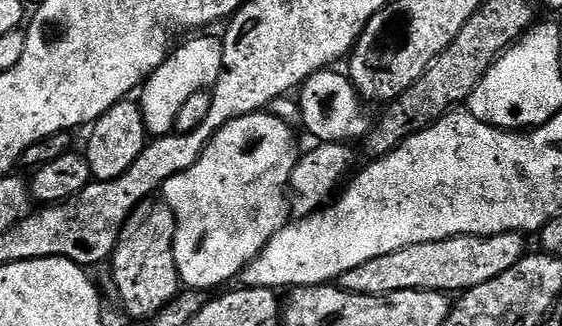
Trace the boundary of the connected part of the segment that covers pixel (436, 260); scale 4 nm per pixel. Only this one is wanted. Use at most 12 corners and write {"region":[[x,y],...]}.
{"region":[[522,233],[409,244],[340,276],[369,296],[466,292],[529,250]]}

